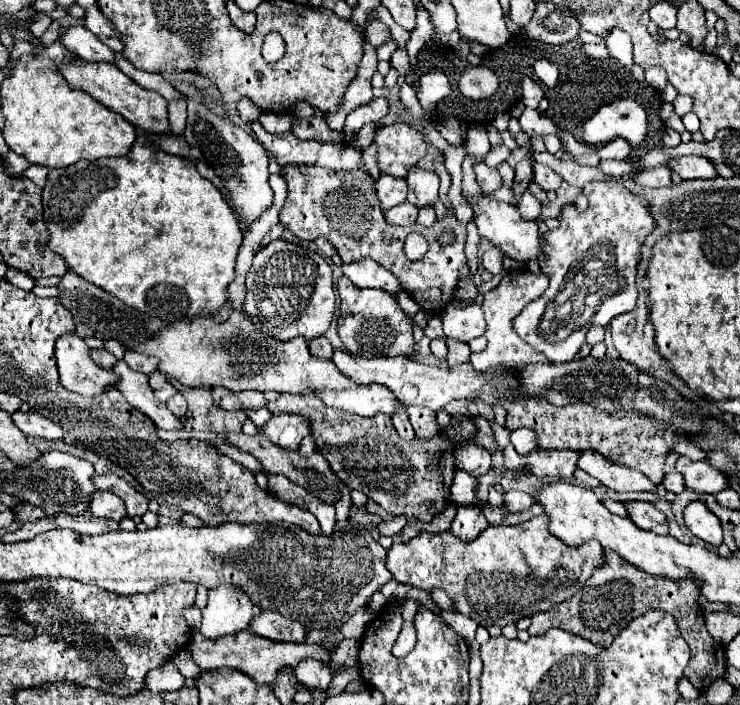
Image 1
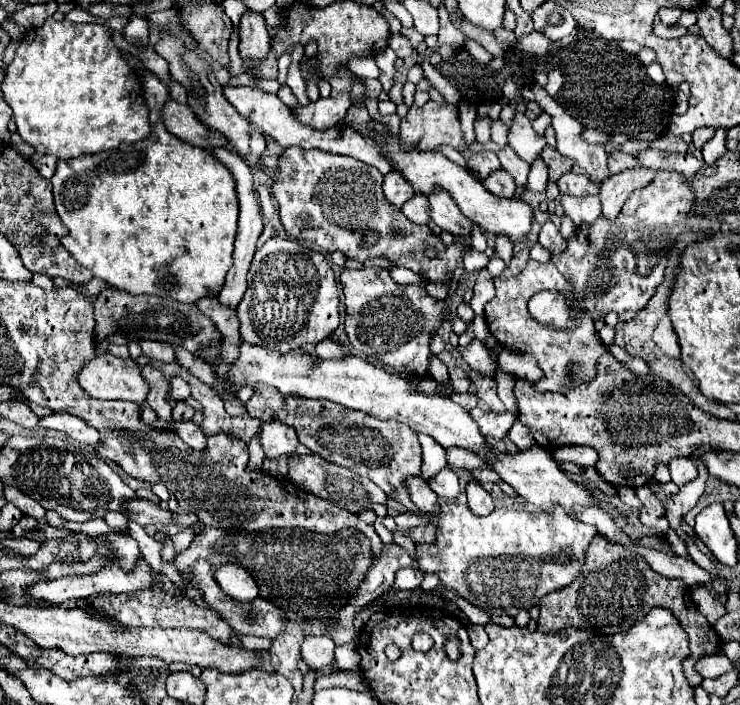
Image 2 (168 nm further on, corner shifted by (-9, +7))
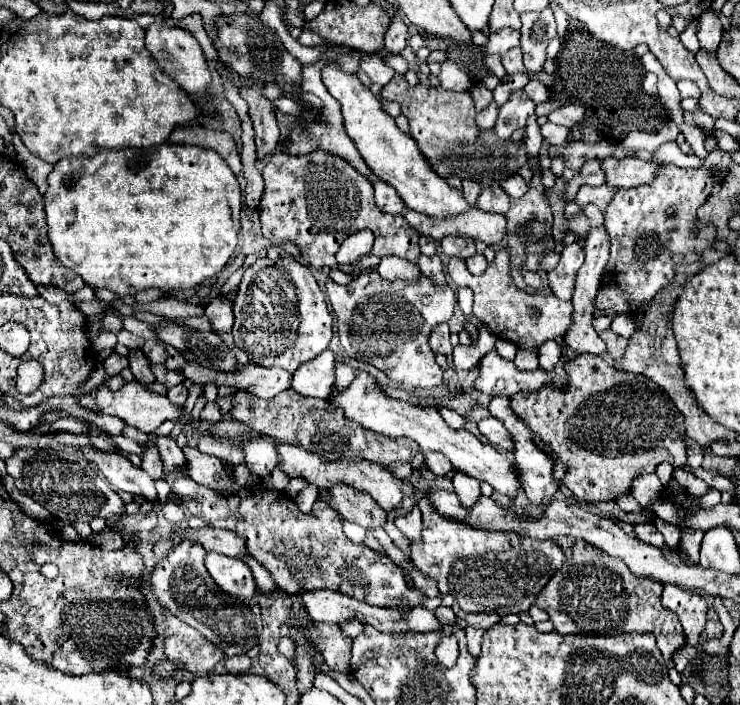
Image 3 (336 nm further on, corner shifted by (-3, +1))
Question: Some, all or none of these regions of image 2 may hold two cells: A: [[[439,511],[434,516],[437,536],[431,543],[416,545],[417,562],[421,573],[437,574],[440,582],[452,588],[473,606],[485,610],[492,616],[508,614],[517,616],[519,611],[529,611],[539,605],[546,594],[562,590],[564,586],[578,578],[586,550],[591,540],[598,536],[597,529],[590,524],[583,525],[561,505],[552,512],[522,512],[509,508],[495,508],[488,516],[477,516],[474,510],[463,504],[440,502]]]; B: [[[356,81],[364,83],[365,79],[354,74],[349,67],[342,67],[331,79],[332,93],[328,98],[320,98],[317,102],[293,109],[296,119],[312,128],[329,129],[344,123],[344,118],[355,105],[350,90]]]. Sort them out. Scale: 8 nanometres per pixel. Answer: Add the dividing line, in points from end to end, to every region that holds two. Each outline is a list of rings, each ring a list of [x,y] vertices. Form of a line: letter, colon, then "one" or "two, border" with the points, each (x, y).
A: one
B: one

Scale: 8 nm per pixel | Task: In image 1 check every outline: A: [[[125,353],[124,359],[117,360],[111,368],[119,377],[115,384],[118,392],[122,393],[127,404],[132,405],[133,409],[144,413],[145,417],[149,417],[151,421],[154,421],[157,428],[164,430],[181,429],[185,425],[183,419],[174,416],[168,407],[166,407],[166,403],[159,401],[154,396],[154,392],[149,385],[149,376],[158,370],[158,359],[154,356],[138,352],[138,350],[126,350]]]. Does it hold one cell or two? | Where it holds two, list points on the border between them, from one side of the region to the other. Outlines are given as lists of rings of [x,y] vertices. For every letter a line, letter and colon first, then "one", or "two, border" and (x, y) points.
A: two, border (123, 359), (132, 369), (149, 375)

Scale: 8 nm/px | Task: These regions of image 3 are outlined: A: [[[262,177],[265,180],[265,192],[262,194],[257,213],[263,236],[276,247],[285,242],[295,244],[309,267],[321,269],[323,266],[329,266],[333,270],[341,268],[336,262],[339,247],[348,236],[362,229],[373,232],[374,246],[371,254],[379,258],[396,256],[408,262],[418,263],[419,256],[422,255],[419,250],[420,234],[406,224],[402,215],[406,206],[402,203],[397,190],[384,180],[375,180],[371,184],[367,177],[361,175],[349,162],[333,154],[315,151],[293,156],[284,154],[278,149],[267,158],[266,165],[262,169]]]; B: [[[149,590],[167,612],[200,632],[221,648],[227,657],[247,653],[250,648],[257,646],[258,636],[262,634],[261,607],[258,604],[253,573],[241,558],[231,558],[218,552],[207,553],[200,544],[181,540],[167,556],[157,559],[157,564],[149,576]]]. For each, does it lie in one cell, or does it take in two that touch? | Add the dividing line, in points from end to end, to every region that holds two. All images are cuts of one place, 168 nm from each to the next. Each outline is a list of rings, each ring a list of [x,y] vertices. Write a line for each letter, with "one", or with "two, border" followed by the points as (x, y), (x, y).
A: two, border (372, 184), (374, 204), (381, 211), (401, 215)
B: two, border (208, 553), (203, 561), (204, 566), (222, 591), (235, 597), (256, 596)

